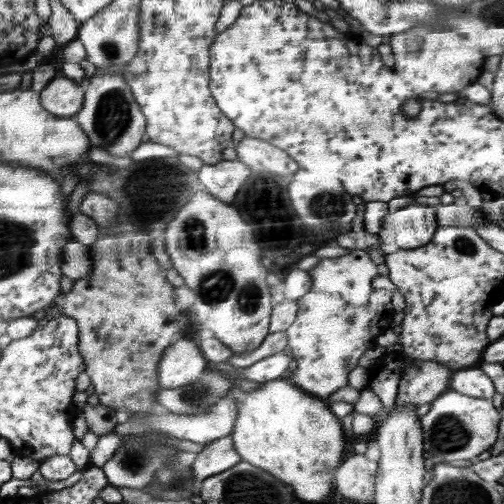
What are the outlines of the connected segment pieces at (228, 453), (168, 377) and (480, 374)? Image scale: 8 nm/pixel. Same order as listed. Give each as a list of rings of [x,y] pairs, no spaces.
[[[226,435],[217,438],[211,443],[207,443],[203,450],[197,454],[192,464],[194,478],[200,484],[208,476],[220,474],[227,468],[236,466],[240,461],[240,455],[233,447],[232,437]]]
[[[182,339],[165,350],[159,362],[159,385],[162,389],[189,385],[210,366],[194,341]]]
[[[467,367],[453,373],[449,388],[472,398],[497,399],[494,382],[480,367]]]

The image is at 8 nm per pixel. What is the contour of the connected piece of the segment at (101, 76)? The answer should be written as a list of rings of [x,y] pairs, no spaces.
[[[98,68],[86,82],[82,108],[74,115],[80,128],[86,133],[94,147],[105,149],[114,157],[128,157],[142,144],[146,120],[140,104],[133,97],[132,88],[122,74],[110,74]]]

